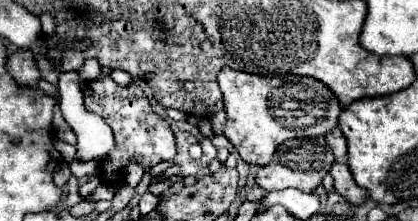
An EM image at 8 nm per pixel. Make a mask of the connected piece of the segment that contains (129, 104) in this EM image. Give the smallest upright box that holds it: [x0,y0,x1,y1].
[84,75,176,183]

